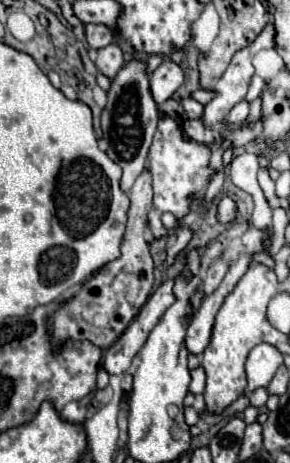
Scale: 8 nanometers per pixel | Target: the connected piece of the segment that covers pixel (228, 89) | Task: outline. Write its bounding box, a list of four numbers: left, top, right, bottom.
[202,23,274,129]

